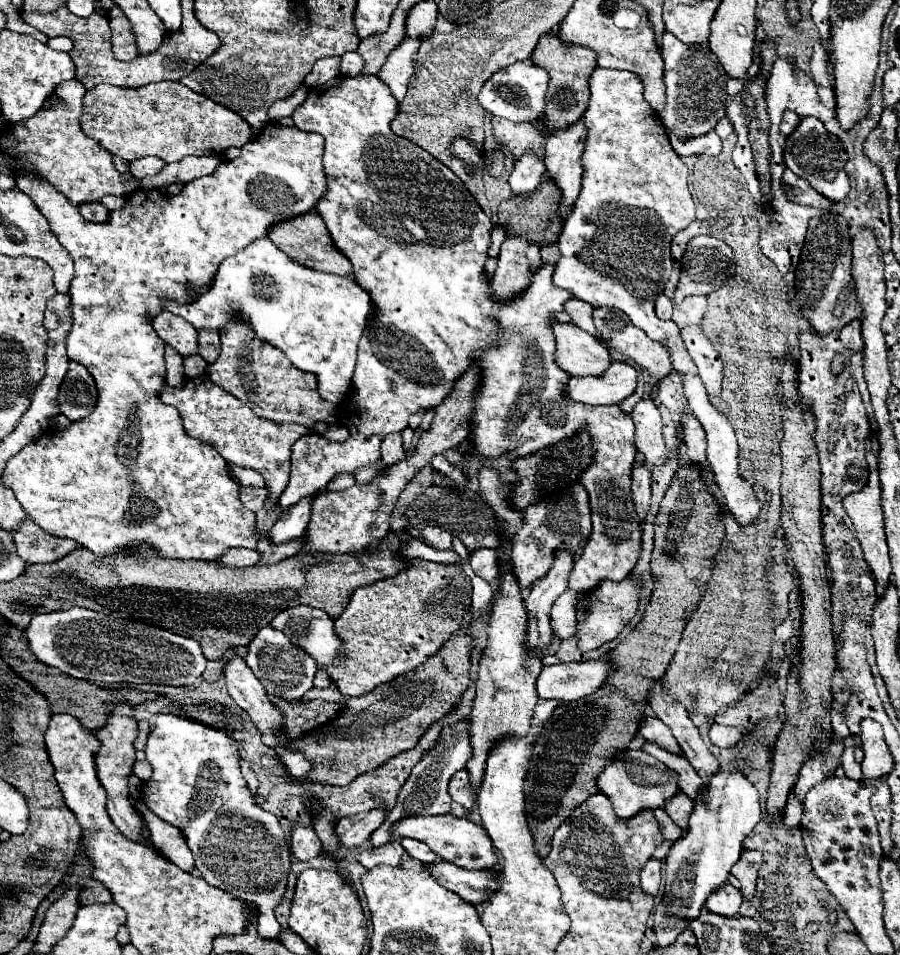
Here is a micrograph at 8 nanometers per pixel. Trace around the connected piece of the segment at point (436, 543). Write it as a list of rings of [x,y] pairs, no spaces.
[[[411,527],[411,529],[407,529],[407,531],[421,531],[421,533],[425,535],[425,539],[427,539],[435,549],[451,549],[453,537],[451,537],[449,533],[445,533],[443,529],[439,529],[439,527],[423,527],[423,529]]]

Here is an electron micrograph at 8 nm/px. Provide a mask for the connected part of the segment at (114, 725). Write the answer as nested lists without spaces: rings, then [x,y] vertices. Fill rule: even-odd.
[[[121,703],[119,707],[115,707],[115,711],[111,711],[107,723],[101,729],[95,729],[93,735],[101,743],[99,751],[95,753],[95,765],[97,765],[97,777],[99,777],[101,785],[107,791],[107,813],[109,813],[111,821],[117,825],[117,829],[129,841],[149,845],[147,841],[143,841],[143,835],[141,835],[145,823],[143,823],[141,815],[135,811],[135,807],[131,805],[129,791],[127,791],[127,777],[131,775],[131,767],[135,763],[135,747],[133,747],[133,741],[137,737],[137,719],[135,719],[135,713],[133,713],[133,705]]]

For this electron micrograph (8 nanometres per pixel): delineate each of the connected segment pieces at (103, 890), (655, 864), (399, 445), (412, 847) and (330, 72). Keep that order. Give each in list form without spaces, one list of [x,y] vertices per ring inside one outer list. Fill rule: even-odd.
[[[93,881],[87,887],[81,889],[79,893],[79,903],[81,905],[91,905],[91,903],[109,903],[111,901],[111,893],[105,885]]]
[[[649,859],[641,871],[641,889],[649,895],[657,895],[661,883],[661,865],[663,863],[659,859]]]
[[[389,433],[381,443],[381,465],[393,465],[405,457],[401,433]]]
[[[401,839],[401,845],[403,849],[407,851],[409,857],[417,859],[417,861],[423,861],[423,863],[433,863],[437,857],[435,853],[421,841],[415,841],[415,839]]]
[[[325,57],[325,59],[319,59],[315,63],[315,67],[313,67],[313,71],[305,77],[305,85],[315,87],[315,85],[327,83],[329,79],[335,79],[339,75],[339,63],[341,63],[341,57]]]

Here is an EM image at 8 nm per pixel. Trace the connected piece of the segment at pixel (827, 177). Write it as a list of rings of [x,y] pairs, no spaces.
[[[803,117],[799,123],[799,129],[795,129],[785,145],[783,145],[783,157],[785,157],[785,165],[799,177],[807,179],[811,183],[811,187],[821,193],[823,197],[835,201],[843,201],[849,193],[849,177],[845,173],[845,163],[847,163],[847,153],[841,145],[841,141],[827,133],[827,129],[823,127],[823,123],[815,117]]]

